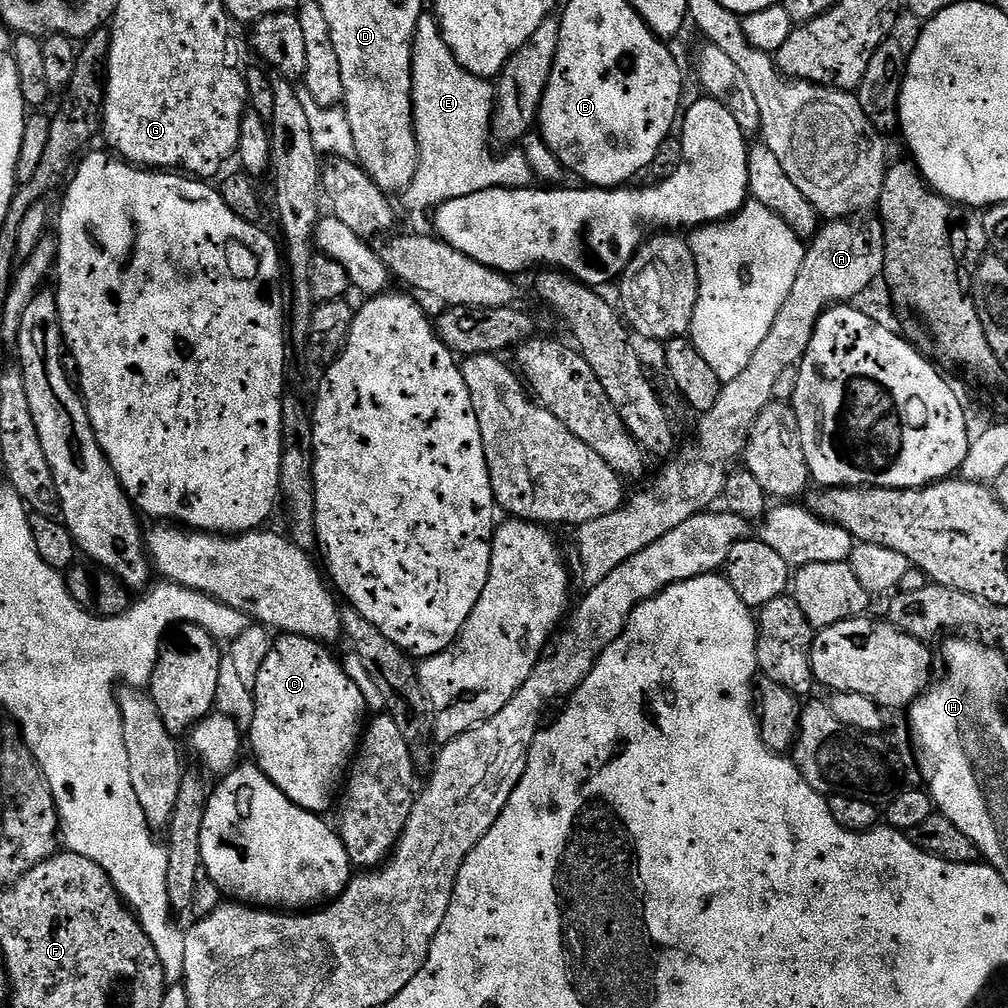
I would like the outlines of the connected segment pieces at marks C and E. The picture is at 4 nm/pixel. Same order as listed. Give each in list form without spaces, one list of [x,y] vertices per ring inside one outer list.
[[[287,634],[279,639],[273,643],[258,674],[254,722],[250,725],[250,752],[252,748],[256,767],[268,775],[286,798],[308,812],[324,814],[332,803],[332,807],[337,803],[338,793],[360,747],[368,703],[362,698],[362,690],[350,680],[350,674],[346,674],[343,663],[332,657],[333,649],[329,645]]]
[[[425,14],[421,16],[416,24],[416,41],[412,43],[412,117],[416,123],[416,141],[418,142],[418,150],[420,151],[420,165],[418,166],[418,174],[414,174],[414,182],[402,194],[404,204],[412,212],[424,212],[435,210],[440,205],[450,202],[454,198],[466,198],[466,194],[478,194],[478,190],[490,190],[491,188],[527,188],[533,183],[532,167],[528,161],[527,155],[523,151],[512,152],[516,150],[508,150],[505,156],[496,157],[492,153],[492,148],[488,145],[488,140],[493,139],[492,134],[492,114],[496,111],[496,88],[491,79],[483,76],[475,76],[470,74],[463,68],[454,58],[454,54],[450,50],[450,46],[446,46],[446,38],[440,32],[440,23],[436,20],[435,15]]]

